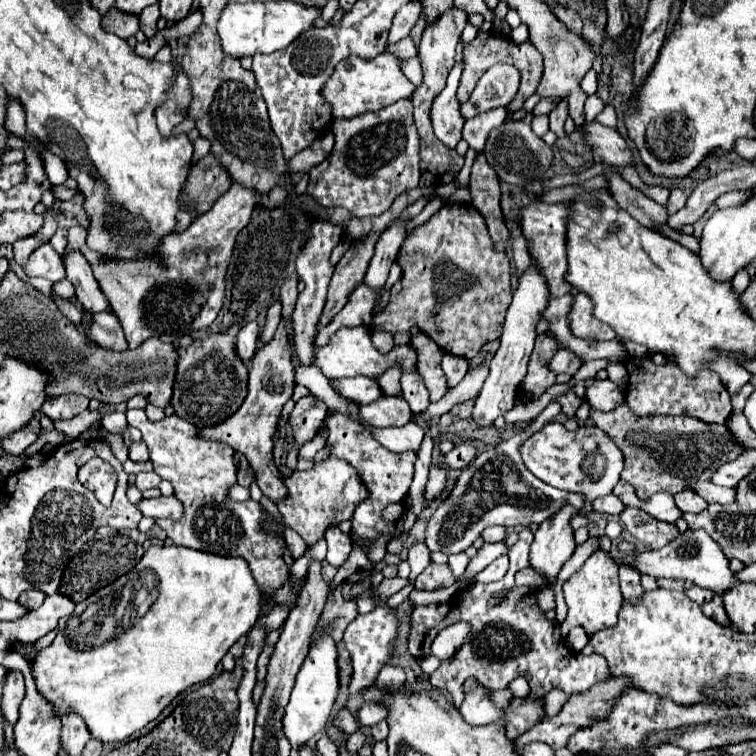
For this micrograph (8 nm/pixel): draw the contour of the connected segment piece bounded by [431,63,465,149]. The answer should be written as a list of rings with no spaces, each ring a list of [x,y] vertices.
[[[457,63],[451,69],[447,77],[447,87],[439,93],[439,97],[431,107],[431,121],[437,125],[437,137],[449,149],[455,149],[455,145],[461,141],[461,129],[465,123],[465,117],[459,111],[461,101],[455,95],[461,71],[463,71],[463,63]]]

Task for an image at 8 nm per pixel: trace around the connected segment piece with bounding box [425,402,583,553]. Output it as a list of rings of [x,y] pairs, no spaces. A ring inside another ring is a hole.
[[[551,402],[525,431],[479,453],[471,461],[471,465],[463,469],[453,493],[433,513],[433,517],[427,523],[425,533],[429,533],[429,549],[453,549],[453,553],[461,553],[469,545],[473,545],[473,541],[489,525],[503,525],[503,527],[523,525],[523,527],[527,527],[529,523],[543,523],[545,519],[553,517],[561,509],[563,503],[571,503],[581,511],[583,497],[579,493],[561,491],[561,489],[555,489],[555,487],[539,481],[533,473],[529,473],[529,469],[523,465],[521,455],[519,455],[521,443],[525,439],[529,439],[533,433],[541,430],[545,424],[560,413],[559,403]]]

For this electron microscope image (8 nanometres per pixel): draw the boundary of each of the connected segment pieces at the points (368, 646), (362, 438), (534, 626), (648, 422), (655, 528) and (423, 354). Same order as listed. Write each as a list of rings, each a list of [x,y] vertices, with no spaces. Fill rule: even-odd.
[[[379,605],[375,611],[367,615],[357,615],[357,619],[345,629],[343,641],[353,659],[353,679],[349,685],[349,693],[359,693],[367,685],[375,683],[379,671],[389,663],[389,659],[393,657],[391,647],[397,637],[397,623],[399,623],[397,615],[387,605]]]
[[[343,413],[331,415],[327,419],[325,431],[329,433],[329,439],[327,439],[327,447],[331,449],[329,457],[337,457],[337,459],[349,461],[355,467],[355,471],[359,473],[361,481],[365,483],[365,487],[369,491],[367,501],[361,503],[355,509],[355,515],[353,515],[353,533],[357,533],[359,537],[365,537],[369,541],[377,539],[379,533],[389,533],[395,525],[387,525],[381,519],[381,511],[389,503],[397,503],[397,501],[401,501],[409,493],[409,485],[413,481],[413,465],[415,465],[417,455],[415,453],[393,453],[393,451],[385,449],[369,433],[369,429],[365,425],[349,421],[349,417],[345,417]]]
[[[521,531],[519,533],[519,541],[511,547],[509,551],[509,571],[507,575],[497,581],[497,583],[479,583],[479,585],[471,585],[467,589],[461,589],[457,591],[447,603],[429,603],[429,605],[419,605],[413,609],[413,615],[411,615],[411,631],[409,631],[409,653],[415,657],[415,659],[425,659],[431,655],[431,643],[435,639],[435,635],[453,625],[453,623],[459,623],[459,621],[467,621],[471,623],[471,633],[469,637],[463,641],[463,645],[457,649],[457,653],[445,661],[441,661],[441,667],[429,677],[431,685],[435,689],[441,689],[441,691],[449,691],[451,697],[453,697],[453,705],[459,707],[461,699],[463,699],[463,683],[465,679],[469,677],[475,677],[481,685],[497,691],[497,689],[505,689],[513,679],[517,677],[525,677],[531,685],[531,697],[541,697],[545,695],[547,691],[551,691],[553,687],[559,687],[563,689],[567,695],[573,695],[573,693],[583,693],[587,691],[591,685],[599,683],[599,681],[605,681],[611,673],[607,671],[607,661],[605,657],[593,653],[589,657],[577,653],[573,655],[571,649],[565,645],[563,639],[559,639],[557,635],[557,623],[555,621],[549,621],[545,617],[545,613],[539,609],[539,605],[535,603],[535,591],[529,589],[529,587],[515,587],[513,581],[515,581],[515,573],[529,567],[529,545],[533,541],[533,533],[531,531]],[[501,587],[511,587],[509,589],[509,595],[503,599],[501,605],[495,605],[495,607],[489,607],[489,597],[493,591],[501,591]]]
[[[625,403],[609,413],[591,409],[589,417],[623,451],[625,469],[621,479],[635,487],[639,499],[649,499],[659,491],[675,495],[689,483],[707,481],[723,463],[743,453],[725,425],[707,425],[693,417],[637,417]]]
[[[627,507],[619,515],[619,521],[635,539],[639,539],[649,549],[661,549],[677,537],[677,527],[673,523],[657,521],[655,517],[635,507]]]
[[[421,331],[417,335],[413,335],[409,345],[413,345],[413,349],[417,349],[417,369],[425,379],[425,385],[431,393],[431,401],[439,401],[447,393],[445,375],[441,371],[441,359],[443,359],[445,351],[431,337],[427,337]]]

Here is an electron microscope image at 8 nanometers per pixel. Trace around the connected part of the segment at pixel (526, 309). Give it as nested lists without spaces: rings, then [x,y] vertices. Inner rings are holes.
[[[533,265],[519,279],[519,287],[513,293],[513,303],[507,309],[503,335],[499,339],[501,345],[499,345],[497,353],[491,359],[491,373],[485,379],[485,385],[481,389],[481,393],[479,393],[479,397],[475,399],[473,419],[481,427],[493,425],[493,421],[499,415],[503,415],[505,411],[509,411],[515,405],[517,385],[523,381],[523,377],[527,373],[527,361],[529,361],[529,355],[533,351],[533,343],[535,343],[535,337],[537,337],[535,323],[541,319],[541,311],[547,307],[547,297],[549,297],[549,291],[547,291],[547,285],[545,285],[545,277],[541,277],[539,269]]]

